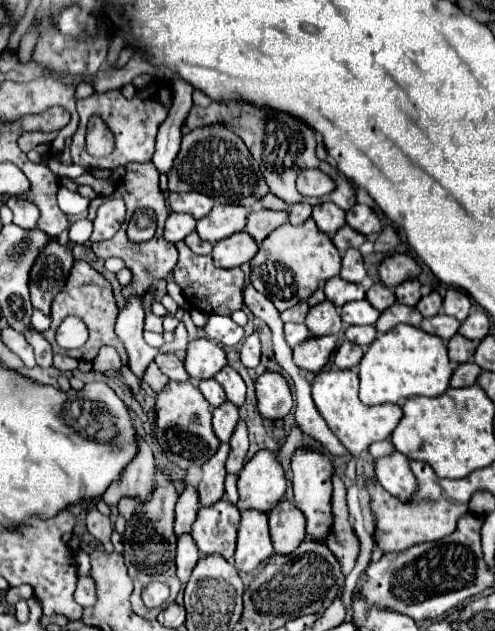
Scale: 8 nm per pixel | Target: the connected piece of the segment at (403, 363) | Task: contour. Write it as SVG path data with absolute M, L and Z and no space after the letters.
M397 325L389 333L377 335L377 339L367 347L359 365L359 399L365 405L401 405L405 399L413 395L437 397L449 387L451 373L453 365L447 357L447 347L439 337L433 337L421 331L419 327Z

